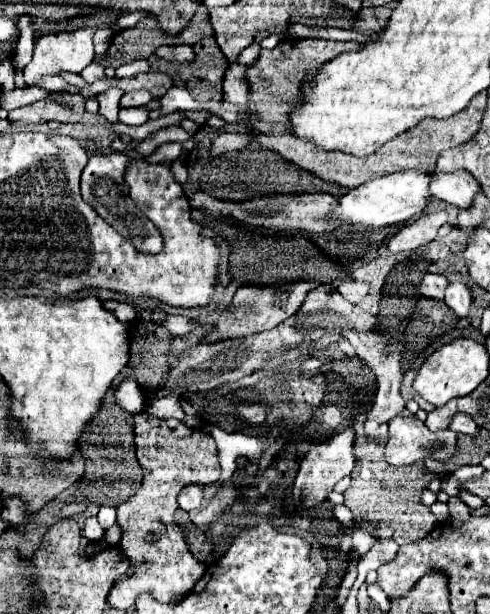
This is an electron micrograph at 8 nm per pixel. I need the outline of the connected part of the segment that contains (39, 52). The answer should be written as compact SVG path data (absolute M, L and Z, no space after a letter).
M85 27L73 33L59 33L59 35L45 35L35 41L35 51L31 63L23 69L27 87L39 85L39 79L45 75L61 75L61 73L81 73L95 57L93 53L93 33L95 27Z

